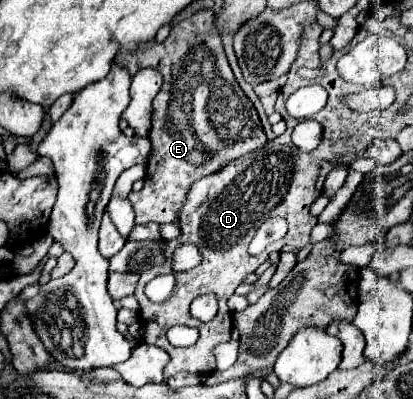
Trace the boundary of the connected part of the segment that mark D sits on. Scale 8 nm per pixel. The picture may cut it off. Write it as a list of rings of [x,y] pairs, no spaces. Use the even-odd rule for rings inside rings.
[[[312,24],[312,26],[306,28],[300,52],[298,52],[298,56],[296,56],[296,60],[294,60],[294,64],[292,64],[292,68],[288,72],[288,82],[278,94],[276,112],[282,114],[282,118],[288,124],[288,130],[282,136],[266,142],[262,148],[256,148],[254,152],[250,152],[246,156],[240,156],[238,160],[226,164],[226,168],[222,168],[222,170],[218,170],[218,172],[214,172],[214,174],[210,174],[210,176],[206,176],[202,180],[196,180],[190,186],[190,192],[186,194],[186,200],[182,202],[182,208],[178,212],[180,236],[166,242],[166,252],[174,252],[174,248],[178,244],[192,242],[192,244],[196,244],[200,248],[200,252],[204,256],[202,264],[188,270],[188,272],[174,274],[172,266],[170,266],[170,260],[166,258],[166,264],[160,264],[158,268],[146,270],[138,280],[134,296],[140,302],[142,324],[154,326],[154,328],[146,328],[146,340],[144,342],[160,346],[170,354],[170,362],[164,368],[166,378],[170,378],[170,376],[174,376],[174,374],[178,374],[182,370],[194,372],[194,374],[198,374],[198,372],[212,374],[216,370],[214,348],[218,344],[224,344],[224,342],[231,339],[232,314],[230,314],[230,310],[226,306],[226,300],[234,294],[236,286],[244,280],[246,274],[256,272],[256,268],[266,262],[270,252],[278,252],[282,246],[292,246],[296,250],[302,250],[304,246],[310,244],[310,230],[314,228],[314,216],[310,216],[308,208],[318,196],[322,196],[320,190],[324,186],[324,180],[326,180],[328,172],[334,170],[338,166],[338,162],[344,162],[344,158],[346,158],[346,164],[352,164],[352,158],[360,158],[362,152],[366,150],[366,146],[370,146],[376,140],[378,126],[374,128],[372,116],[370,116],[370,124],[368,124],[368,114],[358,114],[358,112],[350,110],[346,106],[346,102],[344,102],[344,98],[348,94],[356,94],[356,86],[344,82],[338,76],[336,62],[338,62],[338,58],[342,54],[346,54],[352,48],[350,44],[332,54],[332,58],[326,62],[326,74],[322,78],[304,80],[304,78],[298,76],[298,68],[302,68],[302,66],[306,66],[306,68],[318,68],[320,66],[320,56],[318,56],[318,48],[320,48],[318,46],[318,36],[320,34],[322,34],[322,26],[318,26],[318,24]],[[318,82],[320,82],[320,86],[324,86],[328,90],[326,106],[314,116],[324,126],[324,138],[322,138],[322,142],[320,142],[320,146],[316,150],[302,152],[302,150],[298,150],[294,146],[294,142],[290,142],[292,128],[296,126],[298,120],[288,116],[288,112],[284,108],[284,102],[298,88],[318,84]],[[274,216],[282,216],[288,222],[288,234],[282,240],[270,244],[262,254],[252,256],[248,252],[248,246],[250,246],[256,230],[260,228],[262,220],[268,220],[268,218],[274,218]],[[158,274],[174,274],[176,280],[178,280],[172,298],[168,302],[164,302],[164,304],[150,302],[144,296],[144,286]],[[206,292],[216,294],[220,308],[218,308],[218,314],[216,314],[216,318],[212,322],[198,322],[198,320],[194,320],[190,316],[188,306],[196,296],[206,294]],[[174,324],[186,324],[186,326],[198,328],[200,330],[200,340],[190,348],[172,346],[168,342],[168,338],[166,338],[166,330],[172,328]]]

